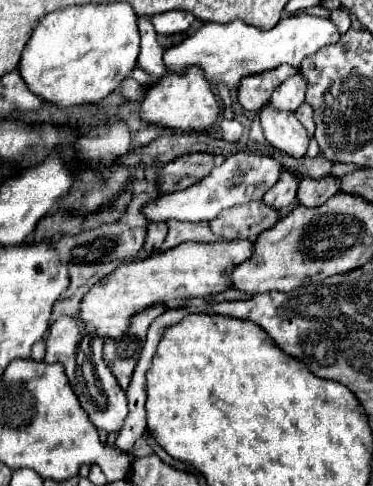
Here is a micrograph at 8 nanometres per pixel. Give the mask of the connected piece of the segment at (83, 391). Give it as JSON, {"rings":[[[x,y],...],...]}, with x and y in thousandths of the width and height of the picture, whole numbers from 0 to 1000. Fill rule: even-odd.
{"rings":[[[169,650],[131,675],[121,741],[131,749],[158,745],[174,753],[174,770],[201,815],[212,819],[223,844],[239,852],[239,864],[260,881],[276,881],[287,889],[319,889],[340,860],[340,819],[271,737],[276,708],[282,700],[244,671],[217,667],[206,650]]]}

